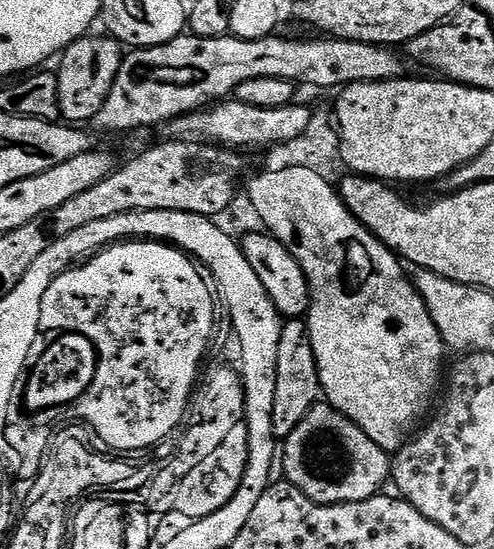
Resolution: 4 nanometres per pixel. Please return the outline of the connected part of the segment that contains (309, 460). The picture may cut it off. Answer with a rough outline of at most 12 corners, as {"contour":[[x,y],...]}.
{"contour":[[326,402],[281,444],[314,504],[384,491],[389,453]]}

